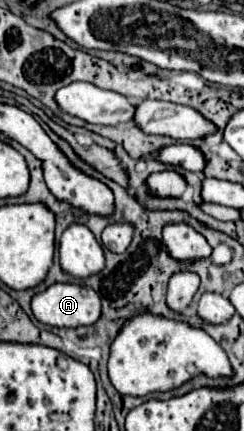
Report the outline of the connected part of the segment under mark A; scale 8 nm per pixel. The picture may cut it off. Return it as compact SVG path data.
M53 284L31 302L33 316L57 328L93 326L101 318L101 298L93 288L79 284Z

